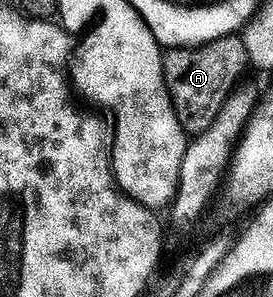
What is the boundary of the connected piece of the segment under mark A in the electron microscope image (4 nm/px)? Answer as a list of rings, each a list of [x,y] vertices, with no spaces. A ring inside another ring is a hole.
[[[240,34],[214,38],[205,44],[193,44],[187,48],[170,48],[163,53],[162,67],[164,70],[164,84],[168,88],[168,96],[172,106],[178,114],[178,122],[184,127],[185,133],[195,134],[206,130],[210,122],[214,122],[214,114],[222,110],[222,102],[226,102],[232,89],[241,81],[244,68],[249,67],[244,37]]]

